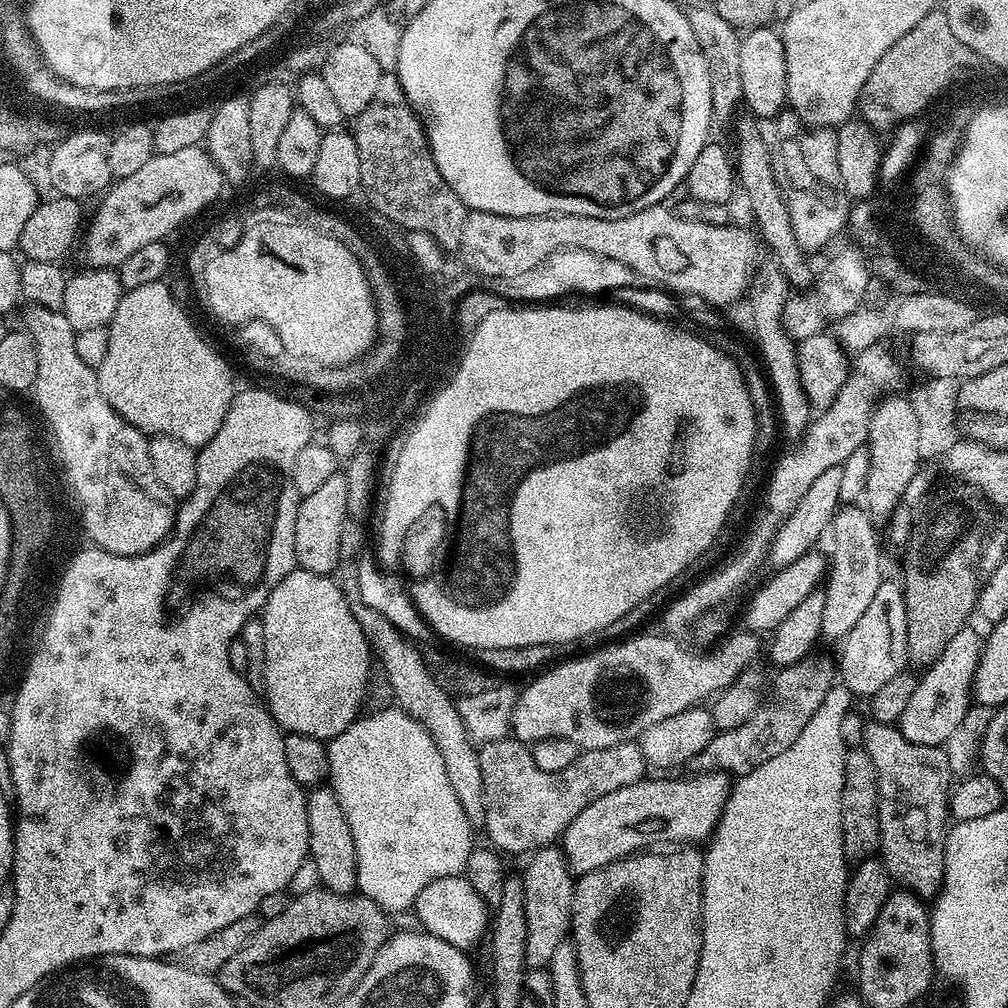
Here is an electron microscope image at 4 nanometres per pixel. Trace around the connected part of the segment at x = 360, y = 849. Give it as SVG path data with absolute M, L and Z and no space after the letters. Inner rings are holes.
M395 707L392 708L386 709L385 712L376 712L373 716L361 715L352 721L349 728L342 730L342 734L338 734L326 744L330 787L338 798L342 814L350 826L350 834L354 838L354 850L358 862L356 886L359 895L373 900L386 914L400 912L403 908L411 909L416 903L418 894L422 894L422 890L426 890L426 886L430 886L430 882L434 882L438 878L461 875L474 847L474 841L472 841L474 826L466 818L466 814L462 810L462 802L458 802L458 794L454 794L454 790L450 786L450 778L446 778L446 770L442 762L442 754L438 754L438 746L432 741L428 731L413 716L408 716Z

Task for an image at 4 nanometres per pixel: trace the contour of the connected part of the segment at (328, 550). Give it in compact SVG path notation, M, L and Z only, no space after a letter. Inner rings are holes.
M337 474L331 476L318 490L314 490L314 494L305 496L300 501L294 522L294 550L296 551L297 565L306 569L307 572L313 572L319 576L332 576L340 564L340 554L346 548L346 537L342 534L342 526L347 519L346 478L343 474Z

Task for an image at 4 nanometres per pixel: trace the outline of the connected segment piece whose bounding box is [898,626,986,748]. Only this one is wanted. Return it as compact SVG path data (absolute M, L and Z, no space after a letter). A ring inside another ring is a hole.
M966 626L953 632L939 658L923 669L924 676L917 679L908 702L898 714L898 727L908 741L939 748L947 745L950 734L969 719L968 707L974 704L976 671L984 654L985 641L972 626Z

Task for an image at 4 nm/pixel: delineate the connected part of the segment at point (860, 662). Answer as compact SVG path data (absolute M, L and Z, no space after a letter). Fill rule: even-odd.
M882 582L877 594L871 599L870 606L863 611L862 618L843 636L840 660L838 658L838 676L840 680L844 679L841 680L843 687L853 697L871 698L901 671L900 663L905 663L908 642L908 619L902 611L903 606L901 589L897 585L895 588L888 582Z

